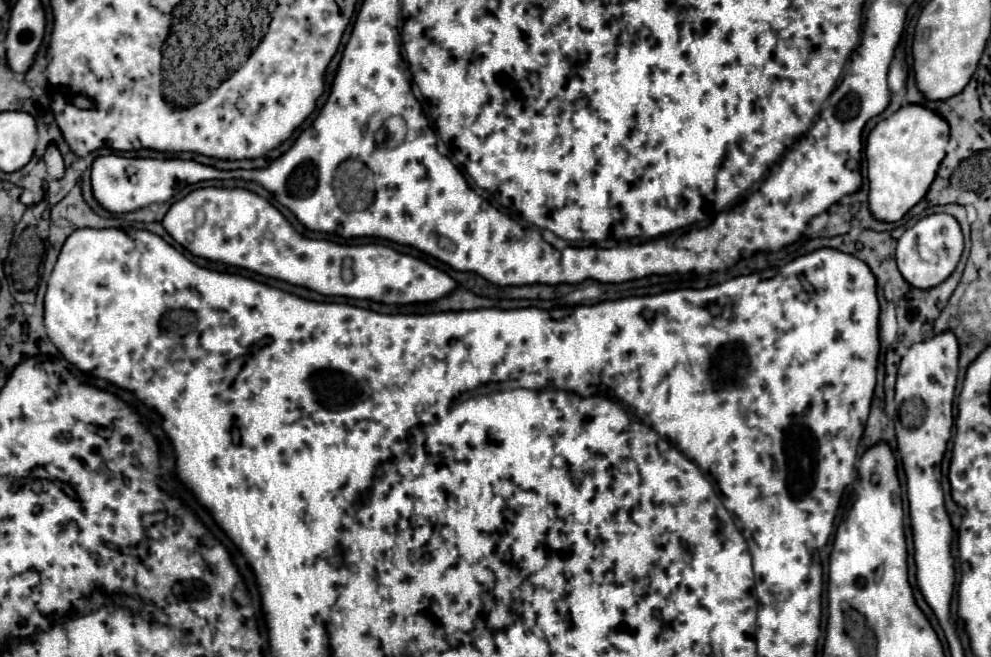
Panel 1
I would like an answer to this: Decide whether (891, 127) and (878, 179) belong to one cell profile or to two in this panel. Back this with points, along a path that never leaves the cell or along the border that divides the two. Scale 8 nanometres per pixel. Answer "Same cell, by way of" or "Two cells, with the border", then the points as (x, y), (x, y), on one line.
Same cell, by way of (887, 153)

